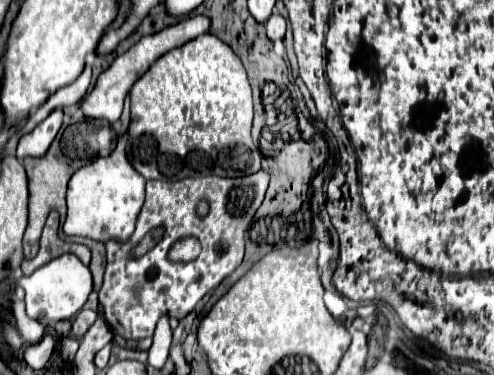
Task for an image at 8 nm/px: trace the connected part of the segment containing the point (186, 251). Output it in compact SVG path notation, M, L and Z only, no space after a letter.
M181 238L171 246L167 256L171 258L171 262L191 262L199 256L199 252L201 252L201 242L197 238Z

